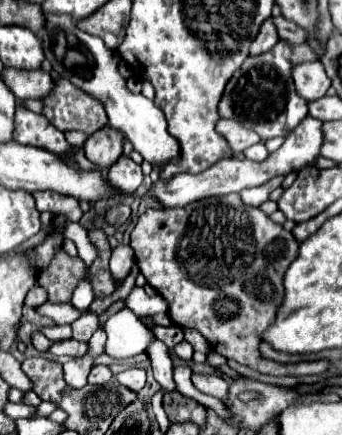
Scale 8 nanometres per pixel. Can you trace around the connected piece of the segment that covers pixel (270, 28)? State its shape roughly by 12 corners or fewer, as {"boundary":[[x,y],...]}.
{"boundary":[[266,19],[250,47],[250,55],[262,55],[278,43],[272,19]]}

